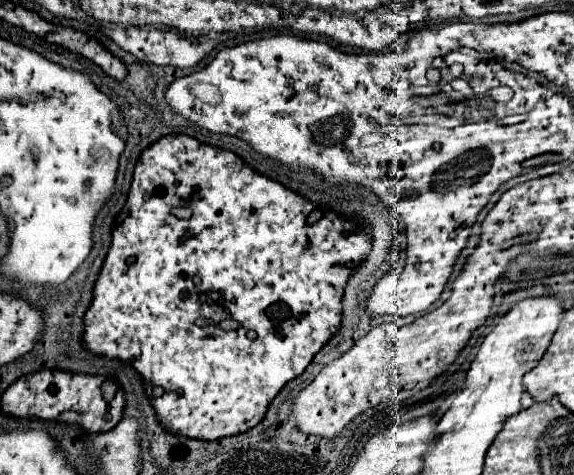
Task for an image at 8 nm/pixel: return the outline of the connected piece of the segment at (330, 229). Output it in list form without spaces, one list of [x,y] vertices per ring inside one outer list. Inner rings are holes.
[[[170,134],[150,144],[138,158],[134,166],[134,178],[124,204],[126,218],[112,232],[112,242],[102,264],[102,270],[96,278],[92,302],[84,314],[84,334],[82,344],[96,356],[110,360],[120,360],[130,364],[144,382],[146,396],[154,400],[154,412],[160,426],[174,434],[196,440],[218,440],[224,436],[234,436],[254,428],[270,404],[270,400],[280,392],[280,388],[300,376],[306,366],[312,362],[314,354],[330,340],[330,336],[340,326],[342,316],[342,292],[348,276],[354,268],[366,260],[370,252],[370,230],[336,216],[334,212],[320,210],[316,204],[304,200],[296,192],[284,188],[282,184],[260,176],[250,166],[246,166],[234,152],[212,148],[200,144],[196,138],[186,134]],[[172,208],[190,208],[190,220],[180,220],[172,214]]]

